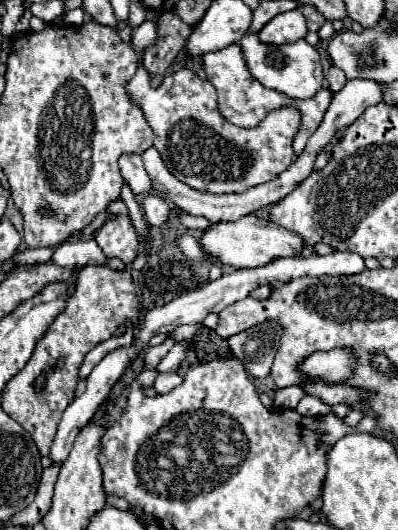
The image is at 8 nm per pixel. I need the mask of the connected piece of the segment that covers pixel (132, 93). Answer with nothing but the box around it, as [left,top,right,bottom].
[124,66,300,194]

